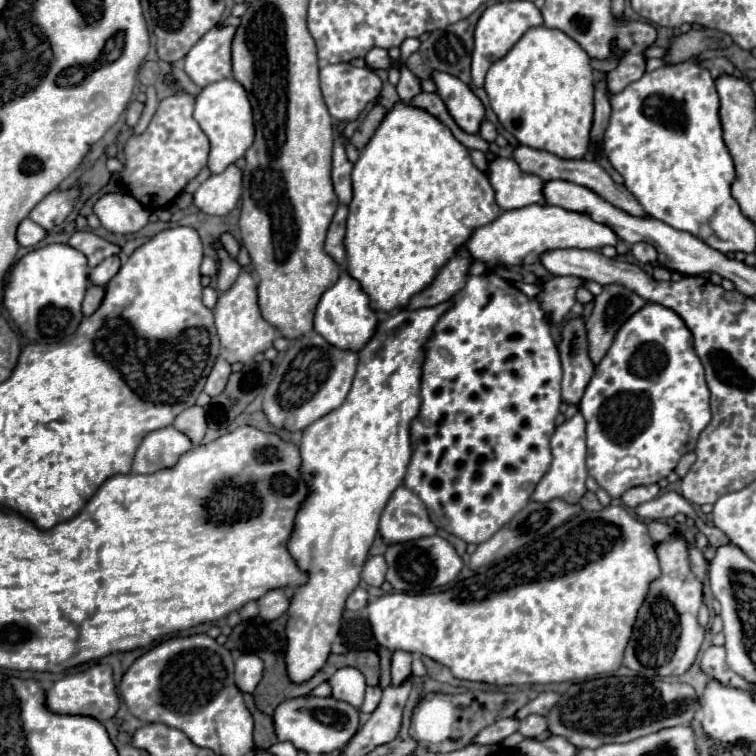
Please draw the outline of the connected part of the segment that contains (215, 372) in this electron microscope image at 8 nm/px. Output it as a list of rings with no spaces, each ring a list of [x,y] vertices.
[[[218,357],[216,363],[214,363],[212,373],[208,375],[208,381],[206,381],[204,391],[206,391],[210,397],[220,395],[220,393],[224,391],[226,383],[228,383],[228,377],[230,377],[230,365],[228,365],[222,357]]]

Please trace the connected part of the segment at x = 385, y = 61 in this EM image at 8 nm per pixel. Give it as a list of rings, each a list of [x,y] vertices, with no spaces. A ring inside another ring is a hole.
[[[374,47],[374,49],[370,49],[364,61],[366,61],[370,67],[374,67],[374,69],[388,69],[388,67],[396,65],[394,61],[390,61],[390,57],[388,57],[388,51],[386,51],[386,49],[380,49],[380,47]]]

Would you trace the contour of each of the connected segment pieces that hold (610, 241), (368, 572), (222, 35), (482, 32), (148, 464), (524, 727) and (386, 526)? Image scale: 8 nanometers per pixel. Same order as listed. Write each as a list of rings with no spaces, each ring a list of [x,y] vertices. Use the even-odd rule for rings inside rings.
[[[526,205],[520,209],[504,211],[496,221],[480,227],[468,239],[464,249],[470,251],[474,259],[486,263],[488,269],[494,265],[522,265],[536,263],[540,251],[550,251],[552,247],[578,247],[578,249],[602,249],[606,245],[616,245],[618,235],[604,223],[596,223],[588,213],[576,213],[554,205]]]
[[[376,555],[376,557],[370,557],[366,563],[364,563],[364,569],[362,569],[362,579],[372,585],[372,587],[380,587],[384,583],[384,577],[386,577],[386,561],[382,555]]]
[[[216,25],[188,51],[184,57],[184,71],[198,87],[232,77],[230,47],[234,33],[236,27],[232,25]]]
[[[510,1],[510,3],[496,3],[488,7],[480,21],[476,23],[474,31],[474,51],[472,51],[472,83],[476,87],[484,85],[486,71],[490,65],[498,59],[502,59],[514,45],[516,41],[532,27],[542,25],[542,13],[536,9],[534,3],[530,1]]]
[[[174,427],[152,431],[144,437],[134,455],[132,473],[152,473],[160,471],[160,467],[172,467],[172,463],[190,449],[192,441]]]
[[[528,715],[522,723],[520,723],[520,733],[524,735],[524,737],[532,737],[532,739],[536,739],[536,737],[540,737],[544,731],[546,731],[546,719],[542,717],[542,715]]]
[[[402,485],[384,507],[378,533],[386,545],[394,545],[436,535],[436,525],[430,521],[420,497]]]

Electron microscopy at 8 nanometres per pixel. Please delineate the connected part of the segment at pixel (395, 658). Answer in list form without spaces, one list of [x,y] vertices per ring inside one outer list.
[[[394,651],[392,655],[392,683],[402,683],[412,675],[410,669],[412,663],[412,653],[406,651]]]

